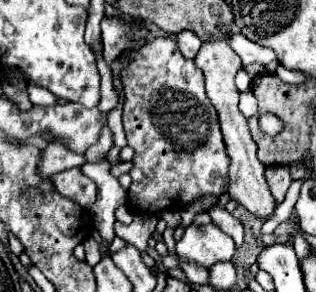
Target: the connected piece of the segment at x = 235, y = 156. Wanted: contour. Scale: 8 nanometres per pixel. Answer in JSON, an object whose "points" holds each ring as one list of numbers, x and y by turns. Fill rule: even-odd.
{"points":[[210,41,210,43,202,43,194,63,204,73,206,95,210,97,214,109,218,111,226,153,230,157,228,193,230,193,230,197,234,201,244,205,250,213,268,219,274,213,274,209,276,209,276,199,272,197,272,193,268,189,268,183,266,183,266,177,264,177,264,169,266,167,256,157,256,143,252,141,252,135,248,131,246,117,238,109,238,95,240,93,238,93,238,89,234,85,234,77,242,69,242,61,240,61,240,57,234,53,234,49,226,41]]}

